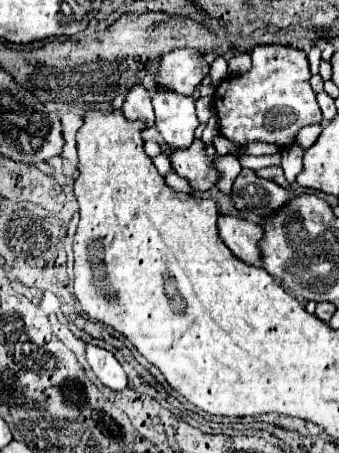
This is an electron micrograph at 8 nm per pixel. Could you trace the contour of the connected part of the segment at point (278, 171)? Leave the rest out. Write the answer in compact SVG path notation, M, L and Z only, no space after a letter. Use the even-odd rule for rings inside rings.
M266 167L266 169L260 169L260 171L258 171L258 175L260 175L260 177L270 179L270 181L274 181L274 183L278 183L278 185L282 185L282 187L284 187L284 189L288 189L288 191L292 191L292 189L290 189L290 183L288 183L288 181L286 181L286 177L284 177L282 167Z

